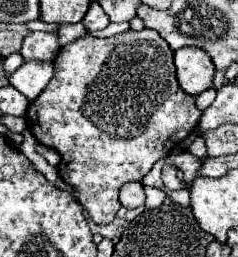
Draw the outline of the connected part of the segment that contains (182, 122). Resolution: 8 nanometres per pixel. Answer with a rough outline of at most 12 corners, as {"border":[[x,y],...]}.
{"border":[[158,32],[60,48],[26,112],[92,222],[202,112]]}

